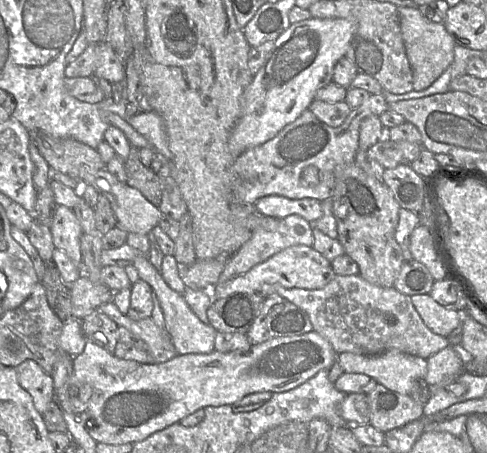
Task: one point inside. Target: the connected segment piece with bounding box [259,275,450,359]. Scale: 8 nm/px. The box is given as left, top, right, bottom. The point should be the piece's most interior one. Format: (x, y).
(353, 315)

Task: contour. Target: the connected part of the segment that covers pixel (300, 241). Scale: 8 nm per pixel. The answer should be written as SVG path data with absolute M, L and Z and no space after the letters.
M299 215L279 220L276 231L258 228L250 239L228 260L217 284L225 283L249 271L274 254L293 245L313 246L311 224Z

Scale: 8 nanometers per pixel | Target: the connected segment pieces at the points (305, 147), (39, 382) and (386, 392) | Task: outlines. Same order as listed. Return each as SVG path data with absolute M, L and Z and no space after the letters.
M383 92L371 94L359 107L351 109L343 123L336 127L321 122L309 109L304 110L275 137L235 158L232 166L236 178L234 202L254 206L257 200L269 195L318 201L329 198L338 173L354 163L361 121L371 115L380 116L387 110Z
M33 360L22 362L15 369L19 384L32 396L36 410L44 414L49 404L55 400L52 376Z
M379 383L368 393L368 398L369 423L384 433L424 415L424 405L415 401L411 395L394 392Z

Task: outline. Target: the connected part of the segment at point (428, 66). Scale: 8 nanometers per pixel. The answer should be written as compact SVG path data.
M398 7L398 13L402 38L413 73L413 90L421 91L428 88L453 62L456 43L444 24L433 22L417 7Z

